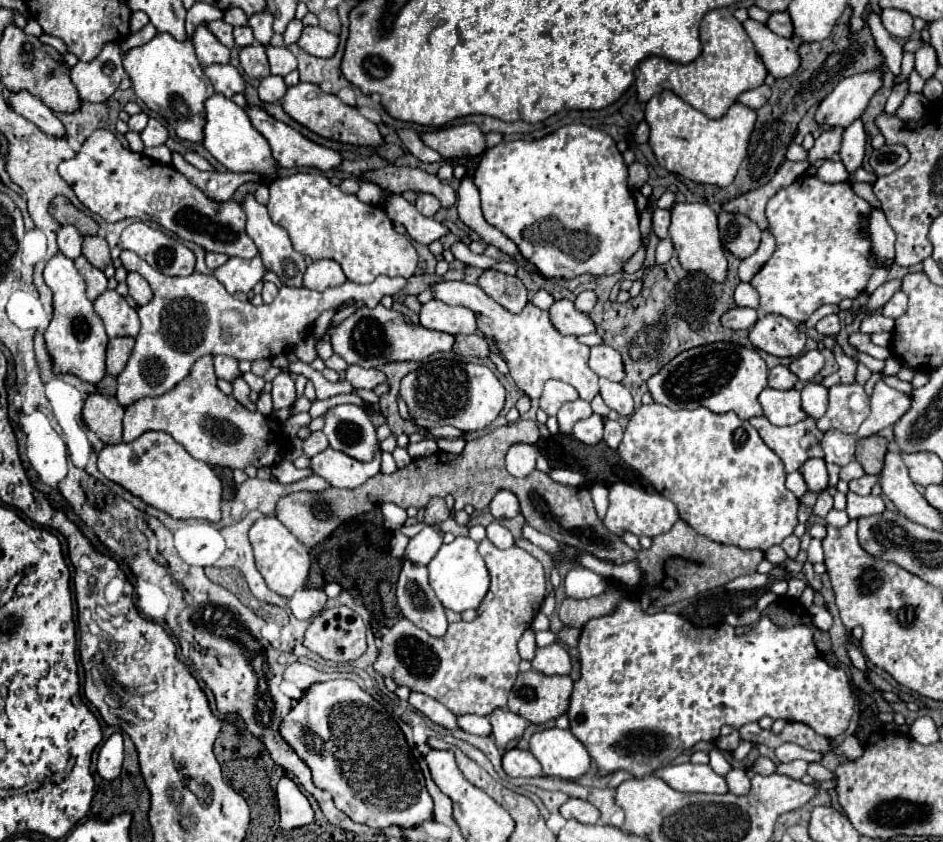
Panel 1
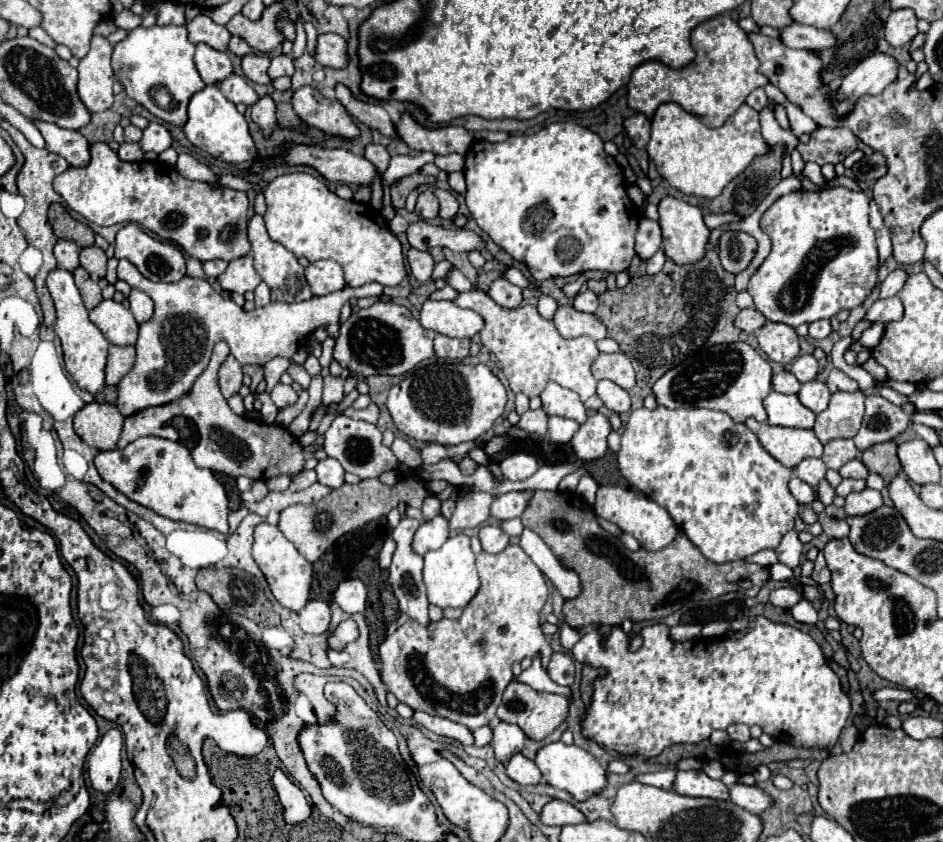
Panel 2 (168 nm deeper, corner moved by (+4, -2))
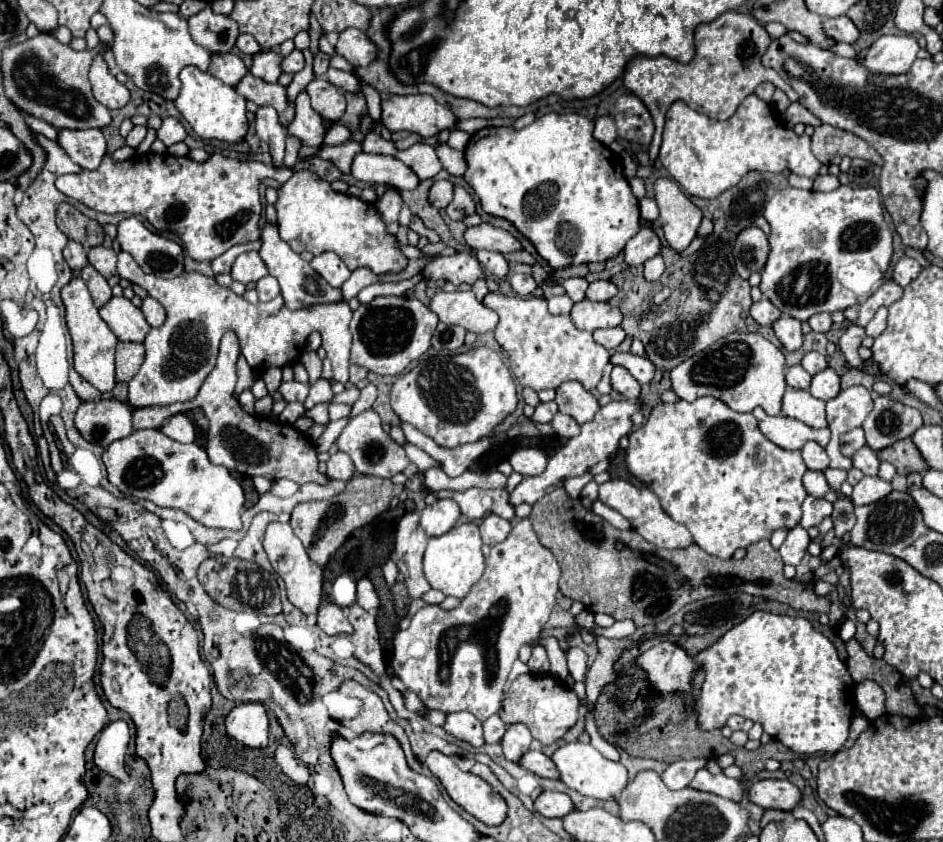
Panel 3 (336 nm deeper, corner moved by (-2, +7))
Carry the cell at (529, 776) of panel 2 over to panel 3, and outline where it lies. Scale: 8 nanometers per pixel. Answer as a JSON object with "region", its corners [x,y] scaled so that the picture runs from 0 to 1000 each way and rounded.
{"region":[[[568,891],[558,893],[551,903],[551,910],[558,912],[560,917],[568,919],[568,922],[575,922],[575,924],[587,924],[587,926],[594,924],[594,917],[592,917],[590,907],[577,893],[568,893]]]}

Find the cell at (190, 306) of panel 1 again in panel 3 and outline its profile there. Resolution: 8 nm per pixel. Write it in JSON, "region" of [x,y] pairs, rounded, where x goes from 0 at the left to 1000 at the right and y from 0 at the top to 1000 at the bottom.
{"region":[[[136,299],[125,302],[125,325],[140,337],[151,340],[157,352],[168,356],[176,368],[176,382],[172,390],[161,390],[153,404],[155,411],[155,428],[148,435],[146,444],[136,454],[136,480],[140,485],[157,485],[157,482],[178,482],[185,477],[204,475],[212,458],[216,456],[218,447],[225,442],[231,423],[231,409],[240,392],[248,392],[257,420],[267,439],[280,442],[288,435],[299,437],[303,432],[316,430],[324,401],[331,394],[341,397],[341,413],[346,416],[348,425],[352,428],[354,451],[367,456],[369,454],[369,435],[371,435],[371,409],[373,399],[369,385],[373,380],[373,368],[369,359],[363,361],[337,361],[320,368],[305,368],[299,366],[291,375],[274,375],[273,356],[261,355],[248,349],[244,342],[235,342],[229,337],[227,330],[197,323],[187,330],[165,330],[153,325],[142,306]]]}

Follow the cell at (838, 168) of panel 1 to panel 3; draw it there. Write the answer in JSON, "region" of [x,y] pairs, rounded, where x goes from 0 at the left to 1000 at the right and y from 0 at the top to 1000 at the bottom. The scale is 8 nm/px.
{"region":[[[795,112],[770,145],[753,143],[749,135],[742,135],[723,121],[715,121],[706,135],[698,188],[730,233],[747,238],[764,233],[797,202],[821,207],[836,202],[865,214],[872,197],[859,178],[859,162],[846,162],[842,154],[823,147],[823,133],[819,126],[800,112]]]}

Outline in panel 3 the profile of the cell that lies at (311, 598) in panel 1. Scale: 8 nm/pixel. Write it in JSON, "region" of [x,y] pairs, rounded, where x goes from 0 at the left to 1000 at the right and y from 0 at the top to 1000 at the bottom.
{"region":[[[341,715],[337,724],[337,746],[348,755],[356,753],[373,753],[373,741],[369,739],[365,724],[352,715]]]}

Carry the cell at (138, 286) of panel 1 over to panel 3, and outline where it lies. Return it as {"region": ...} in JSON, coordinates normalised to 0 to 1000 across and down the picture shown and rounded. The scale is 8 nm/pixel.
{"region":[[[155,352],[153,359],[151,359],[151,373],[155,375],[155,380],[161,390],[172,387],[174,380],[176,380],[176,368],[172,366],[172,361],[168,356],[163,356],[159,352]]]}

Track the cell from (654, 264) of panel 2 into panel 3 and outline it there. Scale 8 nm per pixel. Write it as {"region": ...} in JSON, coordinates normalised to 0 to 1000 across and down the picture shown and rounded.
{"region":[[[700,302],[683,311],[683,330],[685,330],[687,335],[698,333],[698,330],[702,328],[702,323],[704,323],[704,309],[702,309]]]}

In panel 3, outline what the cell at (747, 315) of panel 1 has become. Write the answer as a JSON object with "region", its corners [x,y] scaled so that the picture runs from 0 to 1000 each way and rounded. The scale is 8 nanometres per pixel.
{"region":[[[808,352],[806,359],[800,359],[800,361],[797,361],[795,373],[797,373],[797,378],[800,378],[804,385],[808,385],[808,387],[819,387],[819,385],[829,375],[829,371],[827,371],[812,352]]]}

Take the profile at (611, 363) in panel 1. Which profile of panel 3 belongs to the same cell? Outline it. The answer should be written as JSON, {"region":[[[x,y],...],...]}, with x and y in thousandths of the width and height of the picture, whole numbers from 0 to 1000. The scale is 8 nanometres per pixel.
{"region":[[[666,418],[666,420],[651,420],[651,423],[647,425],[647,430],[662,435],[679,456],[691,454],[694,442],[696,442],[694,432],[691,432],[687,425],[672,423],[672,420],[668,420],[668,418]]]}

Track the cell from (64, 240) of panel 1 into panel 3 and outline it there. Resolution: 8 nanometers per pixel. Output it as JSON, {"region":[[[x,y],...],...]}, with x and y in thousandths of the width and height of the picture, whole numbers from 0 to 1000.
{"region":[[[74,285],[72,292],[68,295],[68,309],[72,311],[72,316],[76,321],[87,321],[89,316],[93,316],[93,306],[91,306],[91,297],[87,290]]]}

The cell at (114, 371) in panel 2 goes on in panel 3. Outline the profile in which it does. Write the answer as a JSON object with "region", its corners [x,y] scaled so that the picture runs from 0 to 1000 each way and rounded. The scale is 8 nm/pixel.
{"region":[[[125,406],[123,411],[123,451],[138,454],[153,430],[153,411],[142,406]]]}

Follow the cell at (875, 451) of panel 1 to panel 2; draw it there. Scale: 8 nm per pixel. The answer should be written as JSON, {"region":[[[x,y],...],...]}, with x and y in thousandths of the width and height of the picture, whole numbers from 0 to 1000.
{"region":[[[948,524],[931,526],[931,529],[914,536],[914,550],[920,555],[923,562],[931,562],[942,574],[954,559],[954,548],[952,548],[950,533],[952,531]]]}

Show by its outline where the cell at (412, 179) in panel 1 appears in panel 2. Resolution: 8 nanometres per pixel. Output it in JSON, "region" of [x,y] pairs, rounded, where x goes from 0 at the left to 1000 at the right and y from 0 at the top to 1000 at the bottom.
{"region":[[[460,222],[460,232],[467,239],[467,258],[471,258],[471,260],[484,258],[484,253],[486,253],[486,239],[479,232],[479,227],[471,227],[471,224]]]}

